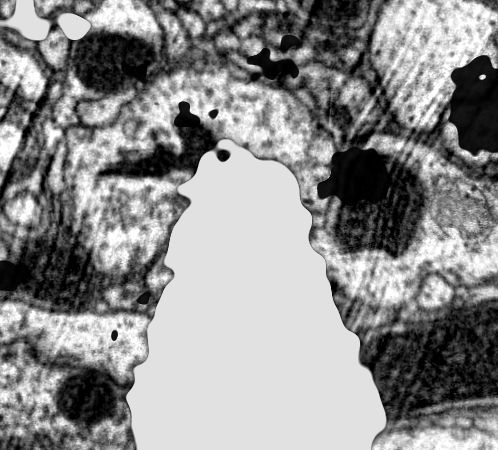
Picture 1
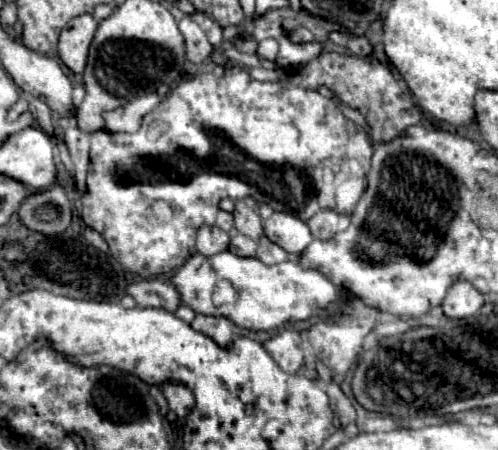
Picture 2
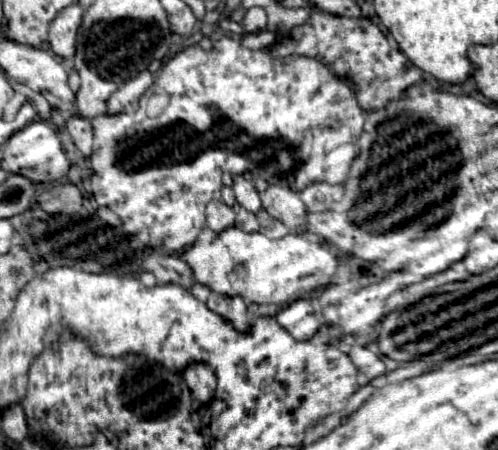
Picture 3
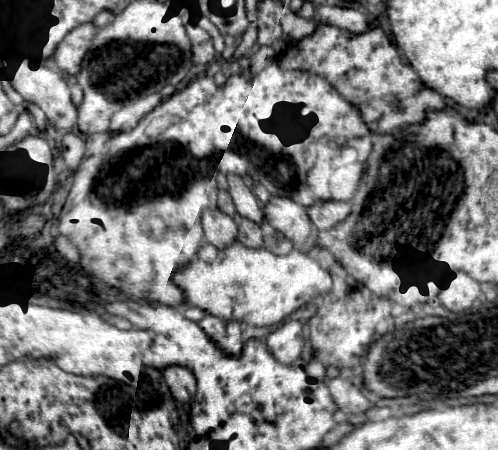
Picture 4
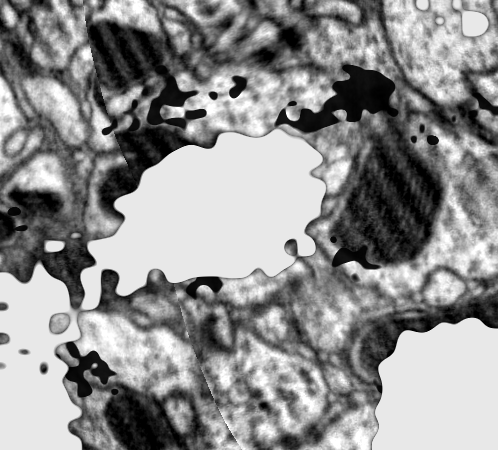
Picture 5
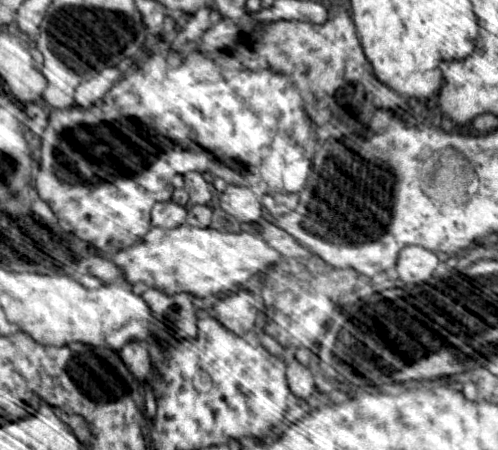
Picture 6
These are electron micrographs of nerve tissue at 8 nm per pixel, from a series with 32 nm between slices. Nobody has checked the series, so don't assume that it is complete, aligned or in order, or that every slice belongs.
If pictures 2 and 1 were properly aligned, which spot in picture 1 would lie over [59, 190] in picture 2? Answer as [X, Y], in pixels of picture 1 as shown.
[35, 183]

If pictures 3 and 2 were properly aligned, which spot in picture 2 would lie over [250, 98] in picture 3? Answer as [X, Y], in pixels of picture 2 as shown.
[257, 127]

